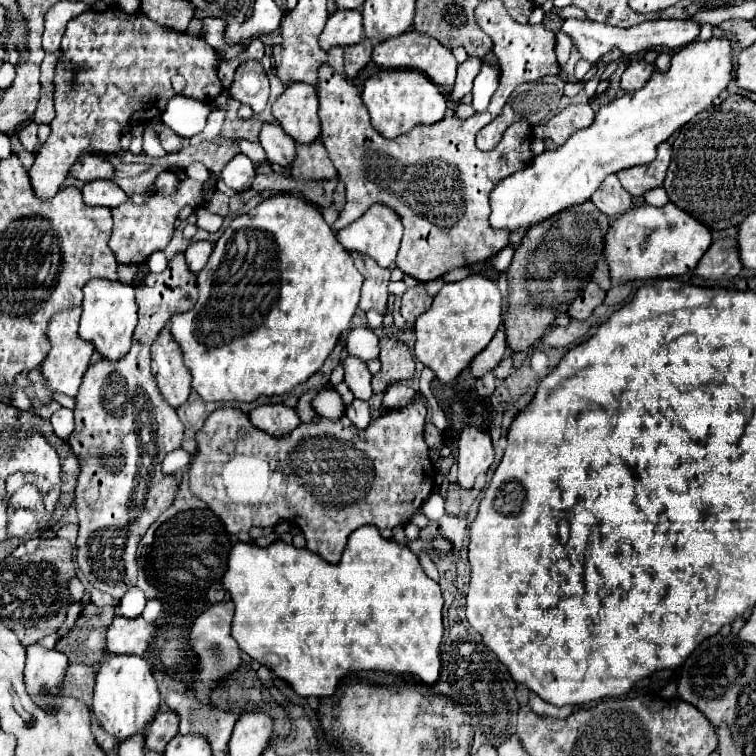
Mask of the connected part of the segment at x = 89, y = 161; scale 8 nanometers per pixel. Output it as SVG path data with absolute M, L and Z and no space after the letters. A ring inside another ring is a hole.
M87 153L73 165L69 175L87 183L87 181L95 181L95 179L113 179L115 171L113 171L113 165L109 161L105 161L103 157Z

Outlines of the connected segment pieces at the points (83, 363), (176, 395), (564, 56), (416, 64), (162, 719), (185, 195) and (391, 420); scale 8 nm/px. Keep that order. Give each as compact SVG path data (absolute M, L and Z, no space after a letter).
M75 307L75 309L65 309L65 311L59 311L51 321L49 321L49 327L47 327L47 339L51 343L51 349L45 357L45 361L41 363L39 371L45 379L45 385L51 389L51 391L57 391L57 393L63 393L63 395L69 395L69 397L75 397L77 391L79 391L79 385L81 385L81 379L83 379L83 373L87 371L89 367L89 359L93 355L93 347L91 345L85 345L85 341L81 341L77 337L77 325L79 325L79 315L81 315L81 307Z
M165 329L151 345L151 371L159 393L171 407L181 407L191 393L191 377L183 365L183 353Z
M557 31L557 35L555 35L555 39L557 39L557 45L555 45L557 61L559 61L559 65L565 65L567 59L569 59L569 53L571 53L571 49L573 49L573 45L569 45L569 37L565 37L565 35L559 33L559 31Z
M407 31L401 37L391 37L389 41L377 43L371 55L373 63L383 67L383 69L415 69L425 73L435 85L443 89L445 95L451 93L453 83L455 83L455 73L457 73L457 61L449 49L445 49L437 39L429 35L421 35L417 31Z
M157 713L153 725L149 725L149 733L145 737L145 749L157 751L163 755L165 745L179 733L179 717L177 713Z
M181 179L177 183L177 189L173 195L149 195L143 203L133 203L127 199L119 207L111 209L113 213L113 233L109 239L109 249L117 257L117 263L123 265L141 265L147 261L147 257L155 251L161 251L167 247L167 243L173 237L173 225L177 221L177 215L183 207L201 207L205 205L203 199L203 185L195 179Z
M415 395L411 399L411 403L403 409L391 409L387 415L377 417L371 421L369 429L365 429L365 433L357 433L357 429L353 429L353 425L349 425L347 417L341 417L337 423L333 421L325 421L325 419L315 419L311 423L299 423L297 429L293 433L289 433L289 437L269 437L267 433L261 433L257 429L253 429L253 425L249 423L249 417L245 413L241 413L239 409L231 409L231 407L223 407L213 411L205 425L201 427L201 431L197 433L197 445L199 451L193 457L193 465L189 469L189 489L193 489L193 495L197 495L201 501L205 501L209 505L209 509L223 521L225 529L235 535L239 541L243 543L251 543L249 537L249 529L251 527L273 527L281 520L291 521L295 525L299 525L303 529L303 535L307 539L307 549L317 553L321 559L329 561L329 563L339 563L347 537L361 525L375 525L381 533L383 539L393 539L393 529L397 525L405 525L411 521L413 513L423 505L423 501L431 495L433 491L433 463L429 459L429 449L425 445L423 439L423 425L425 425L425 415L427 415L427 407L423 405L423 401L419 399L419 395Z

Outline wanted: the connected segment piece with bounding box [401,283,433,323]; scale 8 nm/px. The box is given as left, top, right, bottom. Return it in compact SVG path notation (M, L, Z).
M419 283L413 289L407 289L403 293L403 303L401 303L401 313L403 317L411 319L411 323L415 321L415 317L419 317L421 313L425 313L425 309L431 307L431 297L425 293L423 283Z

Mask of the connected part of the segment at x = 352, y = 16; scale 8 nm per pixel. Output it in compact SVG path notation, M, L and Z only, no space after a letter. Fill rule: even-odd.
M335 11L329 19L325 29L319 35L319 45L321 49L329 51L331 47L337 45L355 45L363 41L363 17L361 11Z

